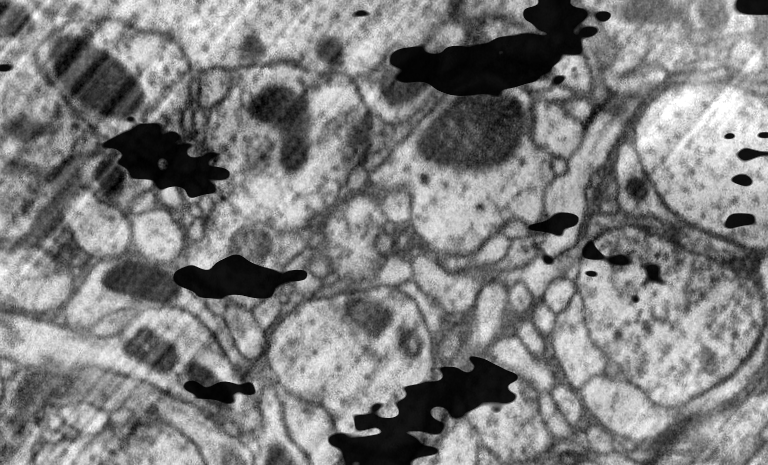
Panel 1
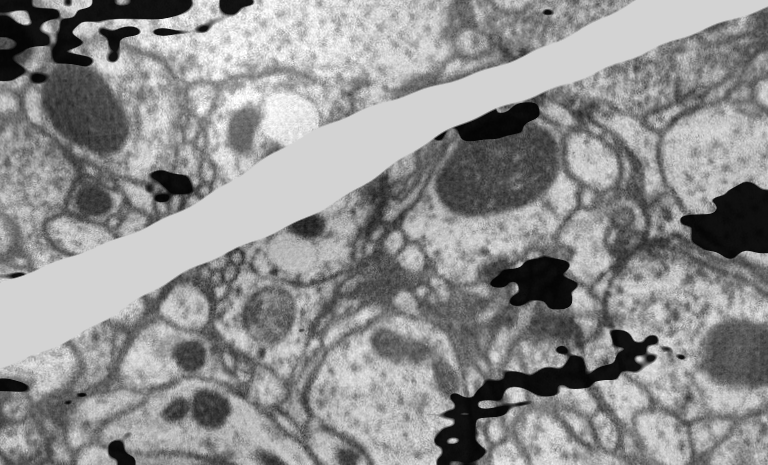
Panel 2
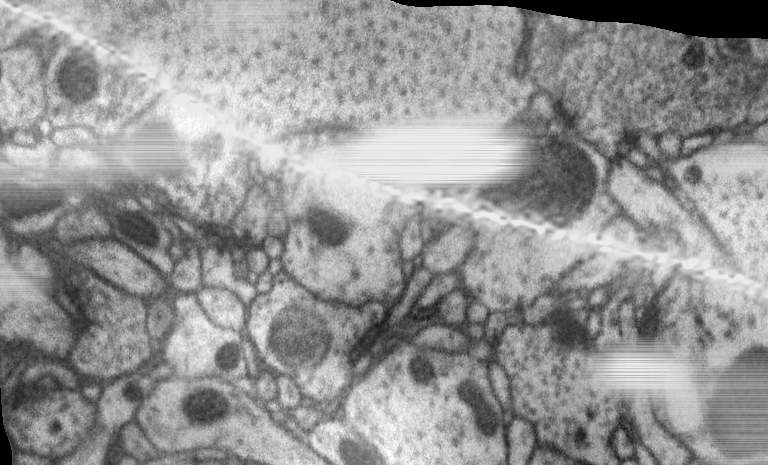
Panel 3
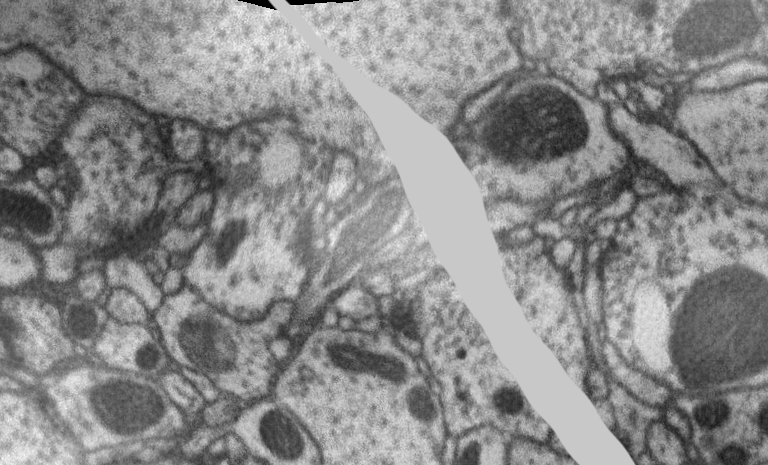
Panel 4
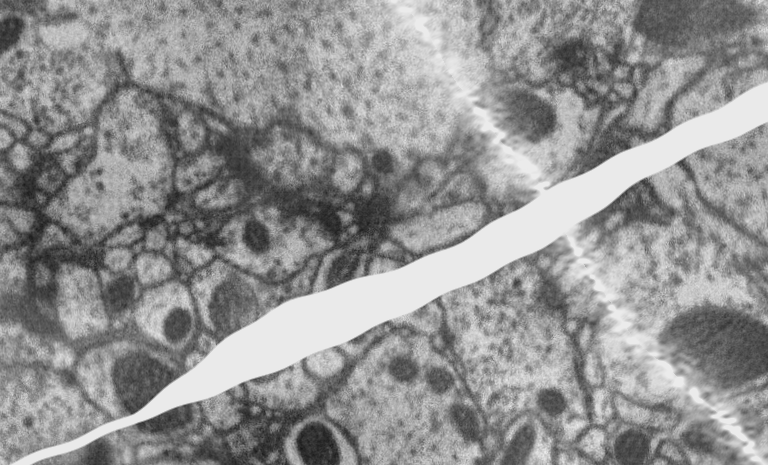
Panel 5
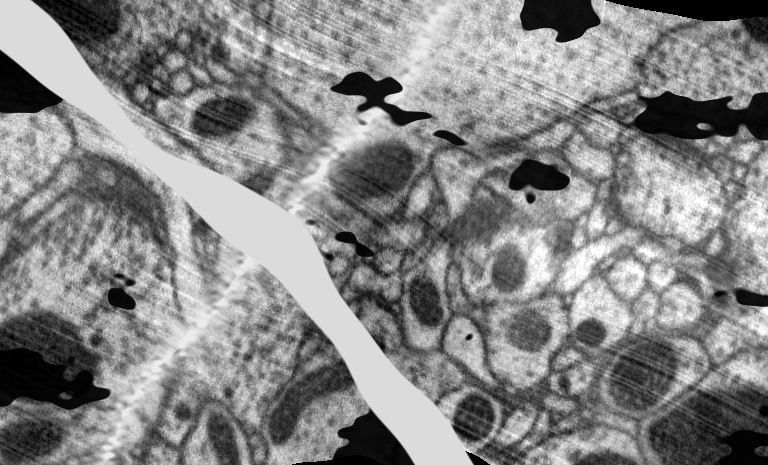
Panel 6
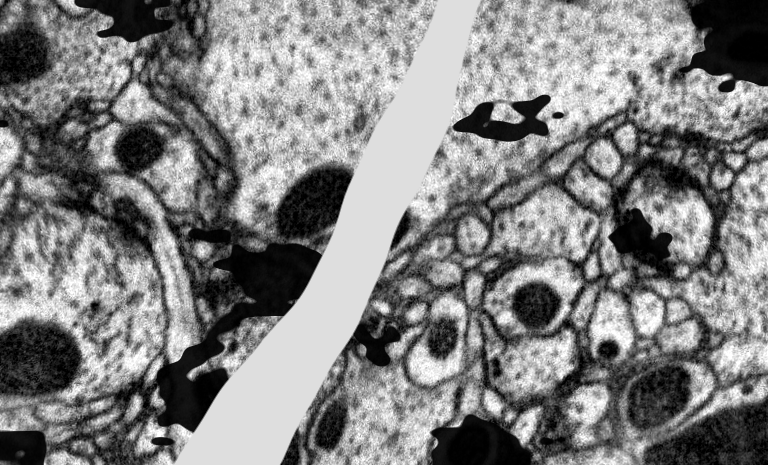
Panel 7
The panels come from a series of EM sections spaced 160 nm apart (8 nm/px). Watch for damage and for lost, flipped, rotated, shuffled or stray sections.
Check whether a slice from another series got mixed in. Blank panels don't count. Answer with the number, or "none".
none

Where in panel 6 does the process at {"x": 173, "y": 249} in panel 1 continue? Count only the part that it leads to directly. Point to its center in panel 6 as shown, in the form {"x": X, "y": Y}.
{"x": 628, "y": 279}

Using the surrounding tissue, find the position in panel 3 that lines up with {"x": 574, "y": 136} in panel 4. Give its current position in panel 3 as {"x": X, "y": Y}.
{"x": 593, "y": 197}

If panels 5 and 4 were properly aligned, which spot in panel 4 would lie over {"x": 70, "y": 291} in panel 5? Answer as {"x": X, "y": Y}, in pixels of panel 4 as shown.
{"x": 40, "y": 321}

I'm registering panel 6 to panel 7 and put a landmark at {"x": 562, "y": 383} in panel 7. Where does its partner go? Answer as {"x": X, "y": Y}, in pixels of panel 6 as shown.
{"x": 555, "y": 361}

